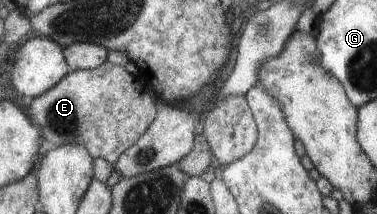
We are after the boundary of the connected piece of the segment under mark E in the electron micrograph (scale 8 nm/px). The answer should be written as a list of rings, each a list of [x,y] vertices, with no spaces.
[[[105,61],[94,69],[70,72],[52,88],[32,100],[27,108],[32,124],[40,126],[42,139],[54,146],[80,144],[90,158],[106,160],[110,165],[132,146],[156,116],[152,98],[132,76],[119,65]]]

